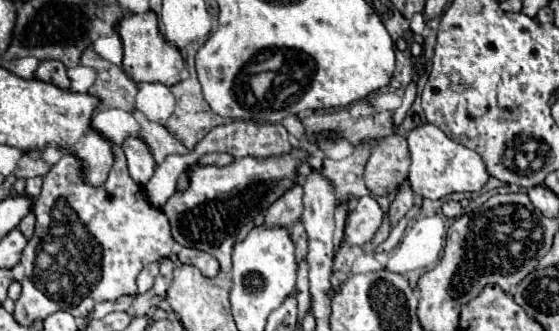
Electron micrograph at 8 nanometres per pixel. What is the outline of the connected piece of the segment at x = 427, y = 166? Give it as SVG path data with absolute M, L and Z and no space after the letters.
M422 124L408 132L408 150L412 158L408 182L414 194L428 198L428 200L440 200L452 192L480 192L482 186L488 182L488 170L484 170L482 158L468 150L466 146L460 146L458 142L452 142L438 126L434 124Z

